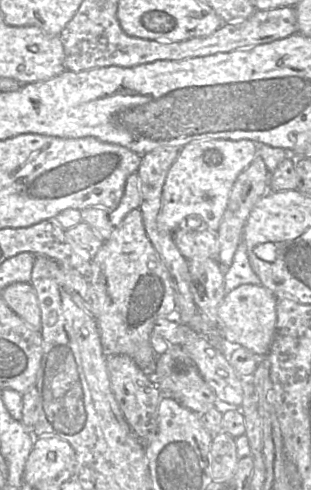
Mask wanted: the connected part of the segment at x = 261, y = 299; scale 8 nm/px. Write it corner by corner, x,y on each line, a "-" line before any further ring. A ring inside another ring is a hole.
243,284
227,292
218,308
219,329
230,346
242,346
258,356
269,352
276,322
277,297
264,286

